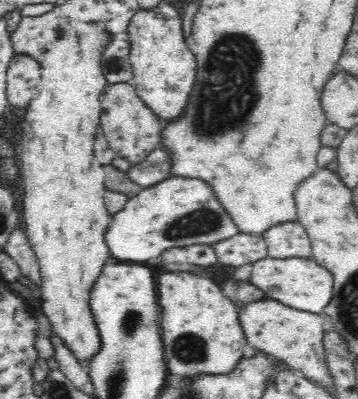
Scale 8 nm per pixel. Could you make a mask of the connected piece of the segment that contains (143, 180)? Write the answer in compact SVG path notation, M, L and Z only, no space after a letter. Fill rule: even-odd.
M164 145L147 153L142 161L133 164L124 175L124 178L134 181L144 188L150 188L157 182L170 178L170 153Z

